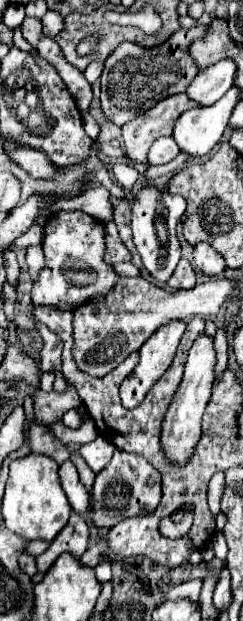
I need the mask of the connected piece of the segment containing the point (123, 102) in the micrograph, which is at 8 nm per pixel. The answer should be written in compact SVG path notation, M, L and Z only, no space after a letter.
M197 25L193 29L179 29L169 41L165 41L159 47L145 49L137 43L125 41L121 43L107 59L105 59L105 69L101 75L101 107L105 115L115 123L123 125L137 113L153 107L153 103L175 95L183 93L193 77L199 73L197 63L193 61L189 47L195 39L203 39L209 33L209 25Z

